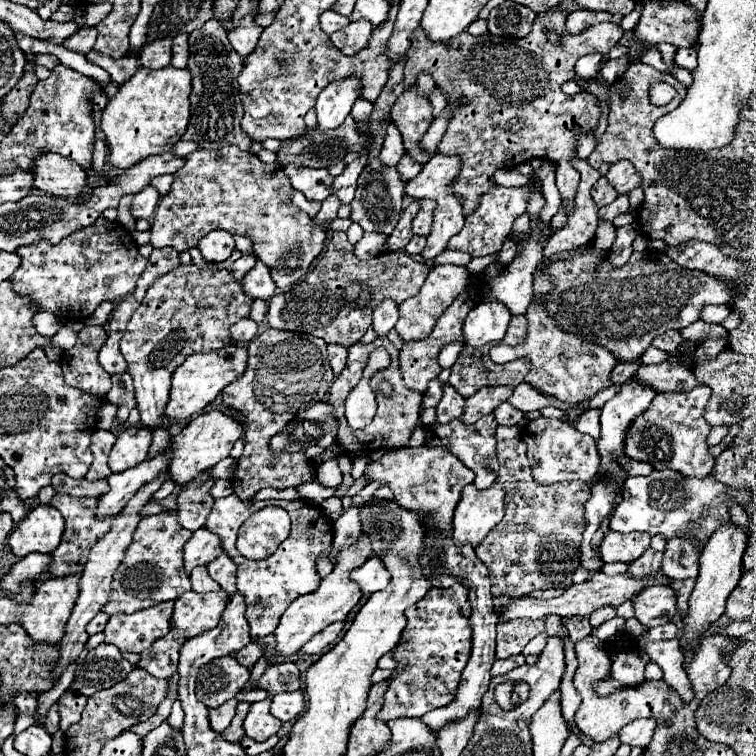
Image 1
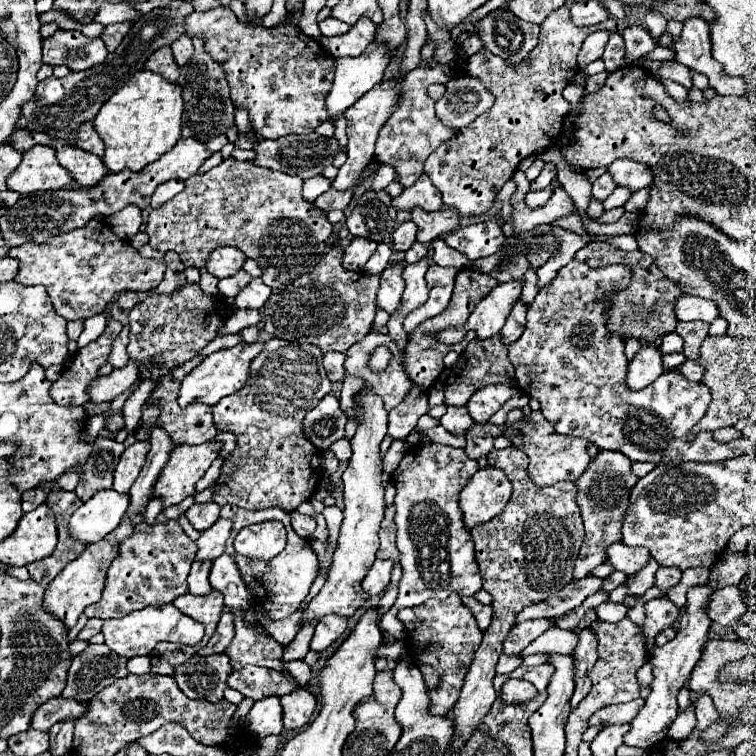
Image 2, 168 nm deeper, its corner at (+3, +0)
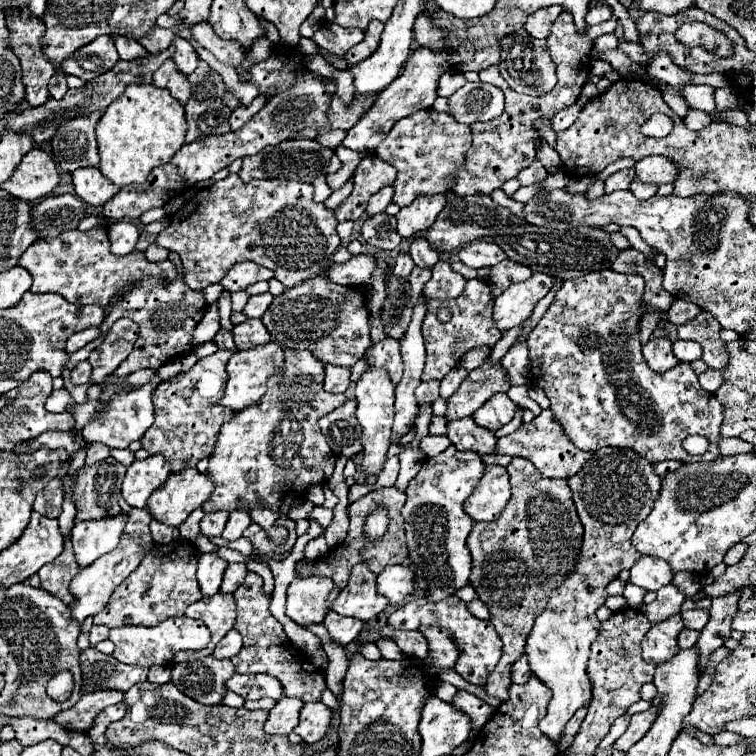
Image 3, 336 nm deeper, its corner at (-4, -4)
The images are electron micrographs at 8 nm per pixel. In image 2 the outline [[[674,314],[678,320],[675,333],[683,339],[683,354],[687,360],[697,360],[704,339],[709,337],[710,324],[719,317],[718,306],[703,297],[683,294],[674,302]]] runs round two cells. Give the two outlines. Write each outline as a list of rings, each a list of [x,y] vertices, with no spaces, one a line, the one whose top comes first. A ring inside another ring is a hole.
[[[683,294],[674,302],[674,314],[678,322],[700,320],[712,324],[719,317],[716,303],[690,294]]]
[[[705,321],[678,322],[675,333],[683,339],[683,354],[687,360],[700,358],[701,345],[709,337],[710,324]]]

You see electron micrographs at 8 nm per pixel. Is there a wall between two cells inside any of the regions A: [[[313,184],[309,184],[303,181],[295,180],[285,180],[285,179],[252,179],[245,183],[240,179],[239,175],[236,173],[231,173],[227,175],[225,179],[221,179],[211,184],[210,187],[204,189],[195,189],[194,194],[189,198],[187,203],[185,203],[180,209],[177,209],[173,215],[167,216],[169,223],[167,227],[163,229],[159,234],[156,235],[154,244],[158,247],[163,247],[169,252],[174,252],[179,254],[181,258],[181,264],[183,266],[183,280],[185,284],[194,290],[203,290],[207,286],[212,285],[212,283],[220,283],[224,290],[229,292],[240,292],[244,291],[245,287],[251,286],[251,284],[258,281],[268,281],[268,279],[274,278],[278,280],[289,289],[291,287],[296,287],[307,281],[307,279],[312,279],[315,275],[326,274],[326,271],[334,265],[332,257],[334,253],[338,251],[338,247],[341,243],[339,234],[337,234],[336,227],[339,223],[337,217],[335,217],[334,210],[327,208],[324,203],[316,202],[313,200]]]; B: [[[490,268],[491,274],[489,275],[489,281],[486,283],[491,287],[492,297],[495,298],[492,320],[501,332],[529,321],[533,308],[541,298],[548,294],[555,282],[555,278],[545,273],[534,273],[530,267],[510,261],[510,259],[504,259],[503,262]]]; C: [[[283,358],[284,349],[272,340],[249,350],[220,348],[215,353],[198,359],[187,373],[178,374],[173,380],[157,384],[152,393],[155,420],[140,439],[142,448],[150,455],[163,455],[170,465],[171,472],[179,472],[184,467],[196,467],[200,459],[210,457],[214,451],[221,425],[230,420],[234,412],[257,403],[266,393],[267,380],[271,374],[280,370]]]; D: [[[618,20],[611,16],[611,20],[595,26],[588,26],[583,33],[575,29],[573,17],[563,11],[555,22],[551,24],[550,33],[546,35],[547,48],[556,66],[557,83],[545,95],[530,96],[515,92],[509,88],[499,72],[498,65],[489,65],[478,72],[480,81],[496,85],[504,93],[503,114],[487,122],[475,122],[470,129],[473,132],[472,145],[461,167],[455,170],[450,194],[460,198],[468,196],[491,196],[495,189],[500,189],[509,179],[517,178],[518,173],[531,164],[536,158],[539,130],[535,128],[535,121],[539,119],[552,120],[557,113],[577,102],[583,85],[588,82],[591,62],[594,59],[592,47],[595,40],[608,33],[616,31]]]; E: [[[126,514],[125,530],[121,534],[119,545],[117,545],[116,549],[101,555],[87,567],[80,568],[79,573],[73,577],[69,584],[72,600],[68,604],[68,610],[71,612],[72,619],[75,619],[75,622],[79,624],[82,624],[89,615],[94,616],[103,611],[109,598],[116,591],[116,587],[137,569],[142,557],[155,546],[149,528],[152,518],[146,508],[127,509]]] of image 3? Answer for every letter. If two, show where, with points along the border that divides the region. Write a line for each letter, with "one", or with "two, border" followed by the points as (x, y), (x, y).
A: two, border (274, 277), (261, 264), (251, 260), (243, 260), (236, 262), (222, 276), (220, 282)
B: two, border (534, 273), (525, 280), (511, 284), (496, 298)
C: two, border (234, 350), (225, 364), (227, 378), (217, 401), (219, 405), (226, 406), (233, 412)
D: one
E: one

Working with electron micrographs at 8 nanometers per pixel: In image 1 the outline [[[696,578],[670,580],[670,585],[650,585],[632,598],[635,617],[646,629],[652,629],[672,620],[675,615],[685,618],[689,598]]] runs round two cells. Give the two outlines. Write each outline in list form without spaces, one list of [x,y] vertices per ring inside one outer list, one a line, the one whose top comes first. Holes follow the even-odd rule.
[[[688,578],[682,580],[670,580],[670,587],[675,590],[676,606],[679,615],[685,618],[688,613],[689,598],[695,587],[696,578]]]
[[[650,585],[632,598],[635,617],[646,629],[652,629],[679,615],[676,595],[670,585]]]

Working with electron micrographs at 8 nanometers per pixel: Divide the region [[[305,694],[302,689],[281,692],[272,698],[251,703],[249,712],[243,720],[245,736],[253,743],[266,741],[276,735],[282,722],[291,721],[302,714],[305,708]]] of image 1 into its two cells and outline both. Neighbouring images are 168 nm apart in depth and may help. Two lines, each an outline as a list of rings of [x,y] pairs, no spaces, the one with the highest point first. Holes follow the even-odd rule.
[[[302,689],[272,695],[270,713],[282,722],[291,721],[302,714],[305,708],[305,694]]]
[[[271,698],[250,705],[249,712],[243,720],[245,736],[256,743],[266,741],[269,737],[276,735],[282,727],[282,721],[270,713]]]

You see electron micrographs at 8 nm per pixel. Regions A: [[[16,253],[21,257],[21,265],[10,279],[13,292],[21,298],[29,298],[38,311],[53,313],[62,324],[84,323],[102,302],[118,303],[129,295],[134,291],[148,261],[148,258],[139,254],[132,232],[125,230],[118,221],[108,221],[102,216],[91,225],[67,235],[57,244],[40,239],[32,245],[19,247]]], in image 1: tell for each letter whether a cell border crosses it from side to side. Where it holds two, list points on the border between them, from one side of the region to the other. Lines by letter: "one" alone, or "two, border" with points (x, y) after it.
A: one

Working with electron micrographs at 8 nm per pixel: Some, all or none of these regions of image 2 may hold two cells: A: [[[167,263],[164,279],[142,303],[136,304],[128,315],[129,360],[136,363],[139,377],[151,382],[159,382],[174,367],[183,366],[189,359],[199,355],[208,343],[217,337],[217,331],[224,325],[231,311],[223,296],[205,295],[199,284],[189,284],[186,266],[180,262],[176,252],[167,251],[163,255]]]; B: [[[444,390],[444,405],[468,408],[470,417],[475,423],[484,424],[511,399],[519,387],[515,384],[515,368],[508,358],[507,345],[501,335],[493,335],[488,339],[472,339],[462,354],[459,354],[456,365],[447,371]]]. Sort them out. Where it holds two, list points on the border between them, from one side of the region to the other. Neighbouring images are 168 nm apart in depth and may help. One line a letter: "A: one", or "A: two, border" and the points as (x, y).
A: two, border (187, 283), (184, 283), (169, 294), (153, 292)
B: two, border (514, 382), (491, 383), (481, 387), (465, 405)

